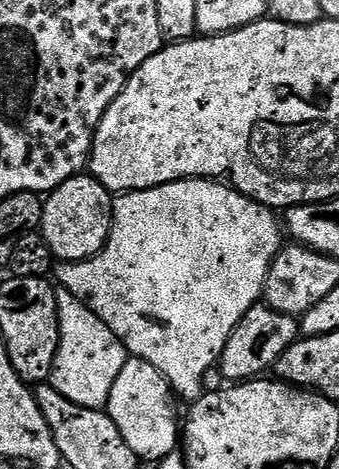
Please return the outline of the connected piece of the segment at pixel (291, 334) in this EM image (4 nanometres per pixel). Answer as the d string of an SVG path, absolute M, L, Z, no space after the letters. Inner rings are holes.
M256 305L241 317L237 329L229 337L221 353L217 370L224 380L232 384L246 383L248 379L258 379L270 372L275 362L282 357L301 335L301 323L296 316L277 313L272 307Z

